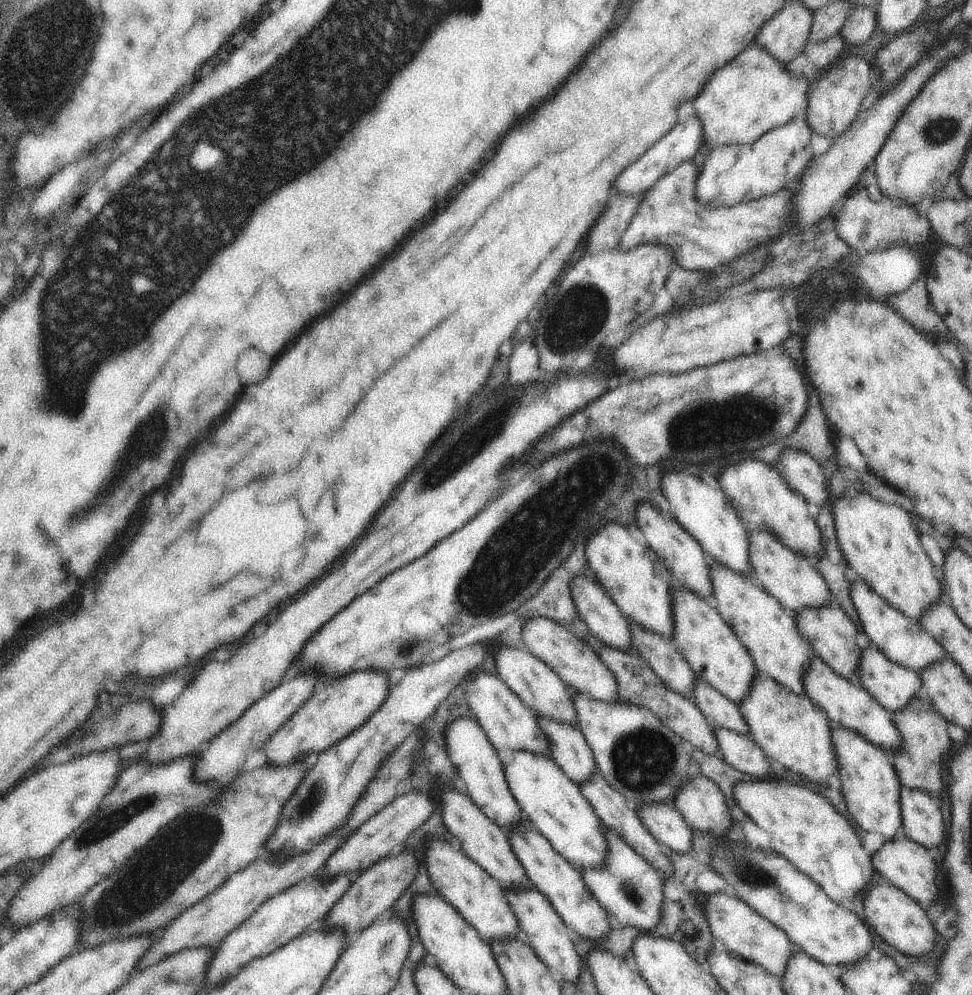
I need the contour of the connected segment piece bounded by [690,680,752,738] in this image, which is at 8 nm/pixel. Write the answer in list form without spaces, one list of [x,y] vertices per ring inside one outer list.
[[[704,680],[698,682],[690,698],[712,726],[716,729],[732,730],[737,734],[752,738],[749,725],[740,712],[739,706],[728,701]]]

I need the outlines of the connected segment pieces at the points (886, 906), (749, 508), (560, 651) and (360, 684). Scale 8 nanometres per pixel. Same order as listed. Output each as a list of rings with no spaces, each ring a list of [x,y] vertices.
[[[882,882],[877,886],[870,884],[866,892],[862,892],[860,898],[863,900],[866,922],[875,927],[878,936],[881,936],[892,948],[896,948],[902,954],[912,954],[912,956],[924,956],[934,950],[936,930],[926,910],[922,910],[908,894],[904,894],[903,890],[888,882]]]
[[[751,459],[738,465],[727,465],[720,474],[719,482],[738,517],[742,518],[750,528],[772,534],[806,560],[820,560],[824,556],[822,534],[814,522],[810,508],[778,470],[768,467],[760,459]]]
[[[532,617],[526,622],[523,635],[527,650],[540,658],[568,687],[599,702],[620,703],[619,684],[613,671],[606,667],[595,651],[568,626],[555,623],[551,619]]]
[[[366,669],[360,670],[360,672],[352,672],[352,676],[342,676],[342,678],[336,678],[336,680],[328,680],[326,682],[326,686],[324,688],[320,688],[286,724],[284,724],[272,737],[271,740],[264,745],[262,750],[266,753],[268,764],[273,765],[274,767],[281,767],[282,765],[288,765],[294,763],[295,761],[304,761],[308,760],[308,758],[315,758],[319,756],[321,753],[326,752],[332,746],[335,746],[342,740],[342,738],[346,739],[346,736],[349,736],[352,732],[355,732],[358,728],[361,728],[380,708],[381,705],[387,700],[389,697],[389,686],[390,686],[390,674],[388,671],[379,671],[378,669]]]

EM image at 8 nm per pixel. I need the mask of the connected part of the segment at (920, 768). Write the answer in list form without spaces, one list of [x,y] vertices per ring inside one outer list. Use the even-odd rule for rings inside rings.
[[[928,695],[914,698],[904,710],[890,713],[898,732],[904,738],[904,748],[902,750],[890,750],[890,760],[894,764],[894,770],[903,786],[914,788],[914,790],[924,790],[932,792],[936,796],[942,794],[942,772],[944,772],[944,760],[950,756],[952,748],[952,738],[948,734],[950,721],[946,720],[940,712],[936,712],[932,700]]]

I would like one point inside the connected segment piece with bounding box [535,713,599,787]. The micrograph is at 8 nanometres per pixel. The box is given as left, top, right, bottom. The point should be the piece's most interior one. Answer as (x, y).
(568, 748)

